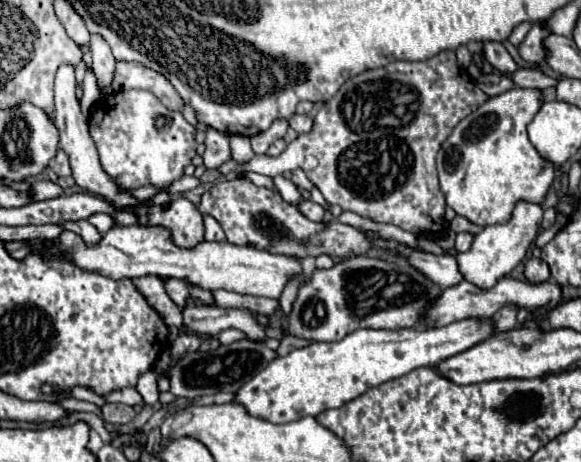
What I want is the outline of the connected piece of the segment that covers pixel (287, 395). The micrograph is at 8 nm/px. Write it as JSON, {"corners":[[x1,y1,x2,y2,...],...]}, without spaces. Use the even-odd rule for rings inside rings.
{"corners":[[461,319,459,323,449,323,445,327,435,329,359,329,345,335,341,341,335,343,309,343,307,347,295,349,285,357,275,357,263,371,251,377,239,391,235,393,235,401,245,407,245,411,253,417,271,421,271,423,289,423,303,419,307,415,319,415,321,411,341,407,343,403,363,395,367,389,377,387,385,381,397,379,407,375,419,367,433,367,439,361,453,357,457,353,467,351,469,347,497,335,491,319]]}

